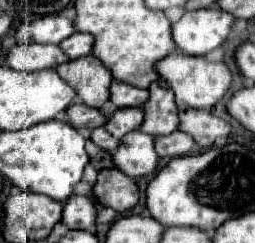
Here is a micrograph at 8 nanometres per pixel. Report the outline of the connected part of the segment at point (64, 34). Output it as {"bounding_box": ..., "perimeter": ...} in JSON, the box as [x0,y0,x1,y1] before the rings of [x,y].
{"bounding_box":[17,16,75,44],"perimeter":[[[43,16],[39,20],[33,20],[31,24],[21,24],[17,28],[17,40],[27,42],[27,38],[31,38],[39,44],[59,44],[73,32],[75,28],[71,20],[61,16]]]}

